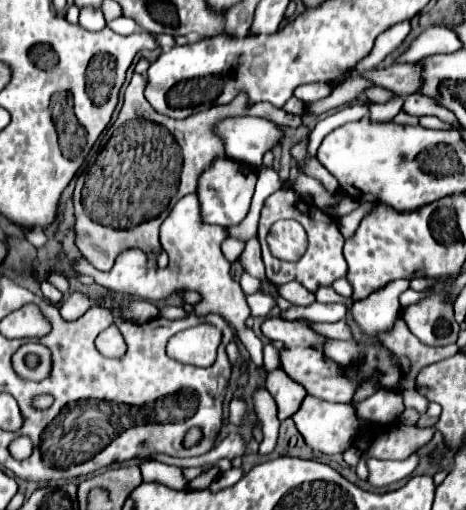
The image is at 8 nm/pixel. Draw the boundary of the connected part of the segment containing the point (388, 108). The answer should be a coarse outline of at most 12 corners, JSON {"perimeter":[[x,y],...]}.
{"perimeter":[[399,96],[387,104],[361,100],[369,106],[373,122],[389,122],[401,110]]}

